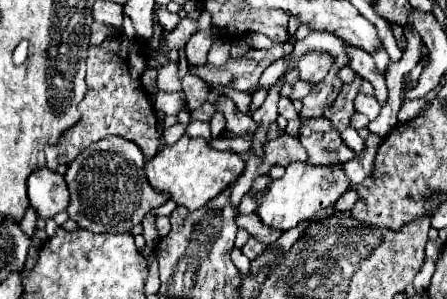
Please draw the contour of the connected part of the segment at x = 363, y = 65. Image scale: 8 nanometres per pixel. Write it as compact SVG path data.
M350 45L350 49L354 49L354 53L350 53L350 67L354 69L356 75L360 75L362 79L366 79L366 81L372 83L372 87L374 87L374 95L376 95L378 103L384 105L386 99L388 99L388 89L386 89L384 75L376 71L376 65L374 65L372 55L366 53L364 49L354 47L354 45Z

